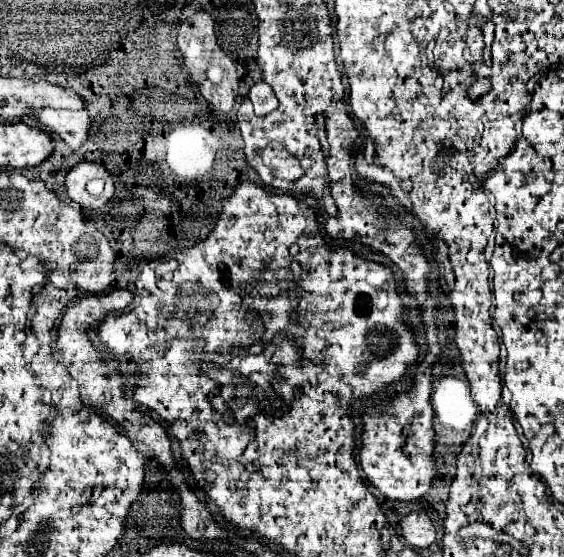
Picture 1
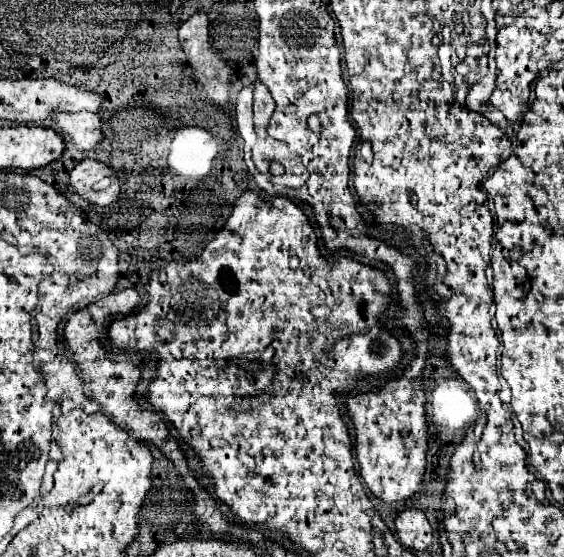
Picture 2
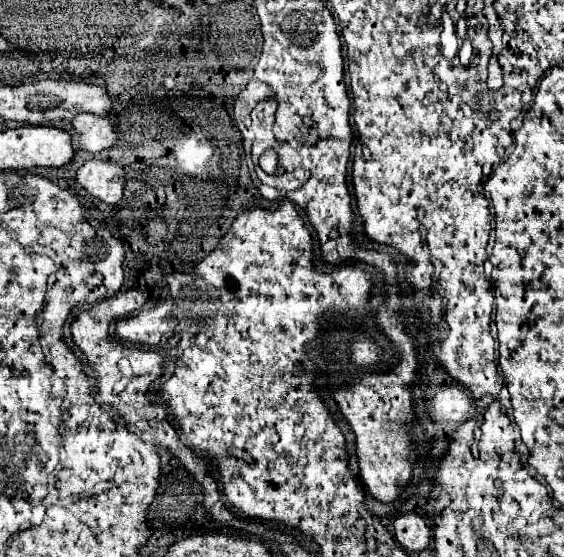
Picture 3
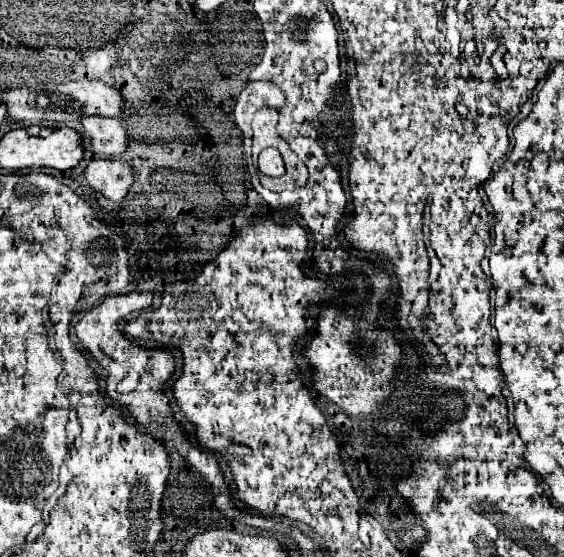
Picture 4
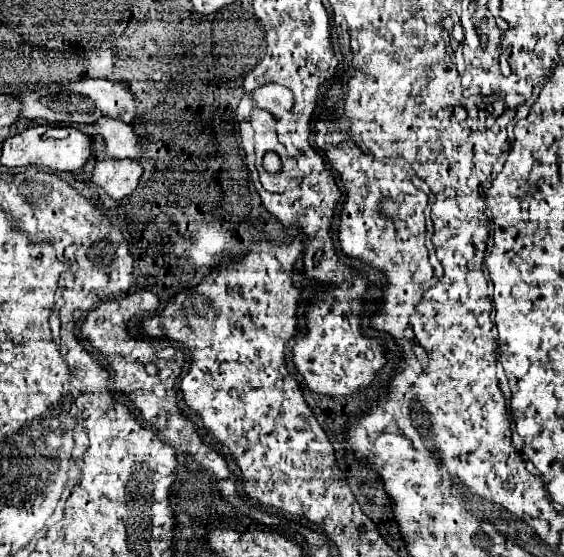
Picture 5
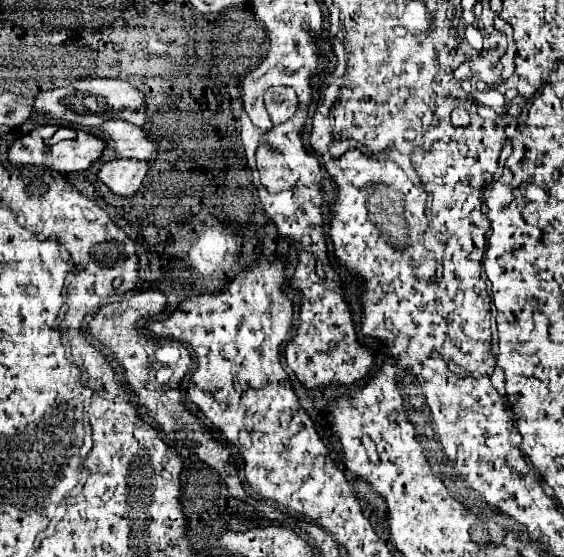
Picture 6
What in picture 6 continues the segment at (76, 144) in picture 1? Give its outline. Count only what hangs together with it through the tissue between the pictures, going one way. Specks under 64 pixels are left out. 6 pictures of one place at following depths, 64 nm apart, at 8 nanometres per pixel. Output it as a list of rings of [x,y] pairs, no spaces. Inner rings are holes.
[[[112,120],[106,122],[104,132],[112,136],[116,154],[120,158],[136,158],[136,160],[156,160],[158,158],[158,144],[152,142],[146,132],[130,122]]]

